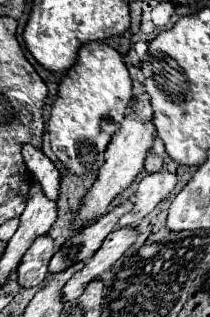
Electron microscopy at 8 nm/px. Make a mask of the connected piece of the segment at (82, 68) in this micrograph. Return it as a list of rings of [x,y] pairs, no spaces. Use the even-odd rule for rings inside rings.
[[[89,42],[81,46],[77,62],[65,72],[59,84],[47,122],[51,150],[71,174],[85,176],[89,170],[97,172],[101,168],[103,152],[111,136],[117,132],[131,96],[131,78],[119,52],[105,42]]]

